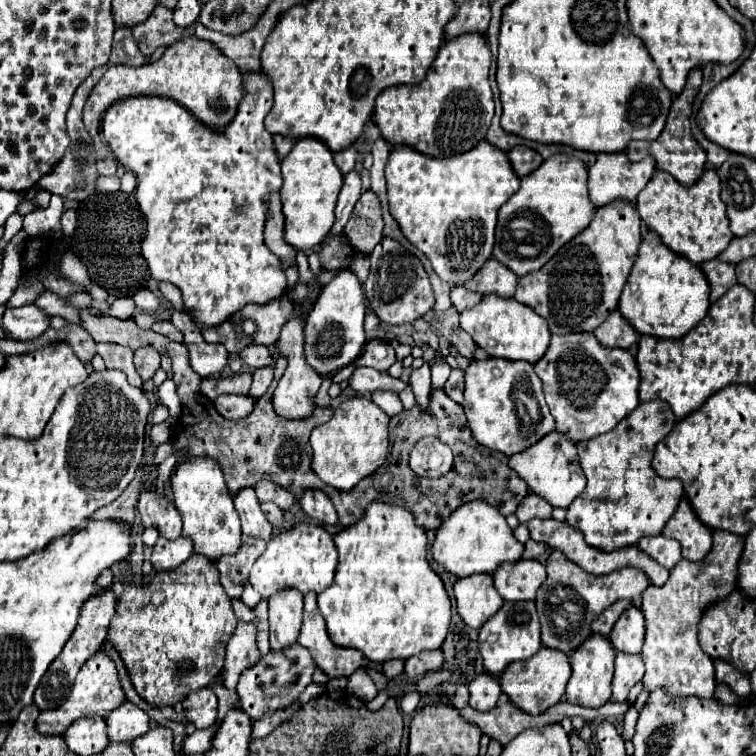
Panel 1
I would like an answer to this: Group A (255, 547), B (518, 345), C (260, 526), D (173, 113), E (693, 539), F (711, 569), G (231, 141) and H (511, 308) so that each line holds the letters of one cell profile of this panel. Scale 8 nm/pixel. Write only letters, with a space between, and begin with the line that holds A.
A
B H
C
D G
E
F

